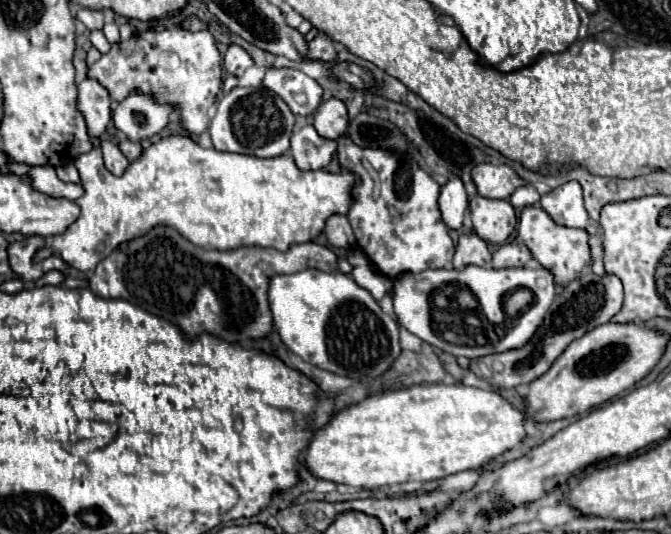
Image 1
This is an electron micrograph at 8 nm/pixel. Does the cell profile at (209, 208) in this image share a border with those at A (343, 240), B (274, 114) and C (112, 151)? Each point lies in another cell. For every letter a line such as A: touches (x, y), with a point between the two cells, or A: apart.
A: touches (331, 216)
B: touches (247, 154)
C: touches (105, 165)

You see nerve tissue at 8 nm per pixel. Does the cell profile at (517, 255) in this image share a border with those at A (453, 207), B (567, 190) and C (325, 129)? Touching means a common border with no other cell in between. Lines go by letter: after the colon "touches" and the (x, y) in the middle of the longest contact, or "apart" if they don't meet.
A: apart
B: apart
C: apart

